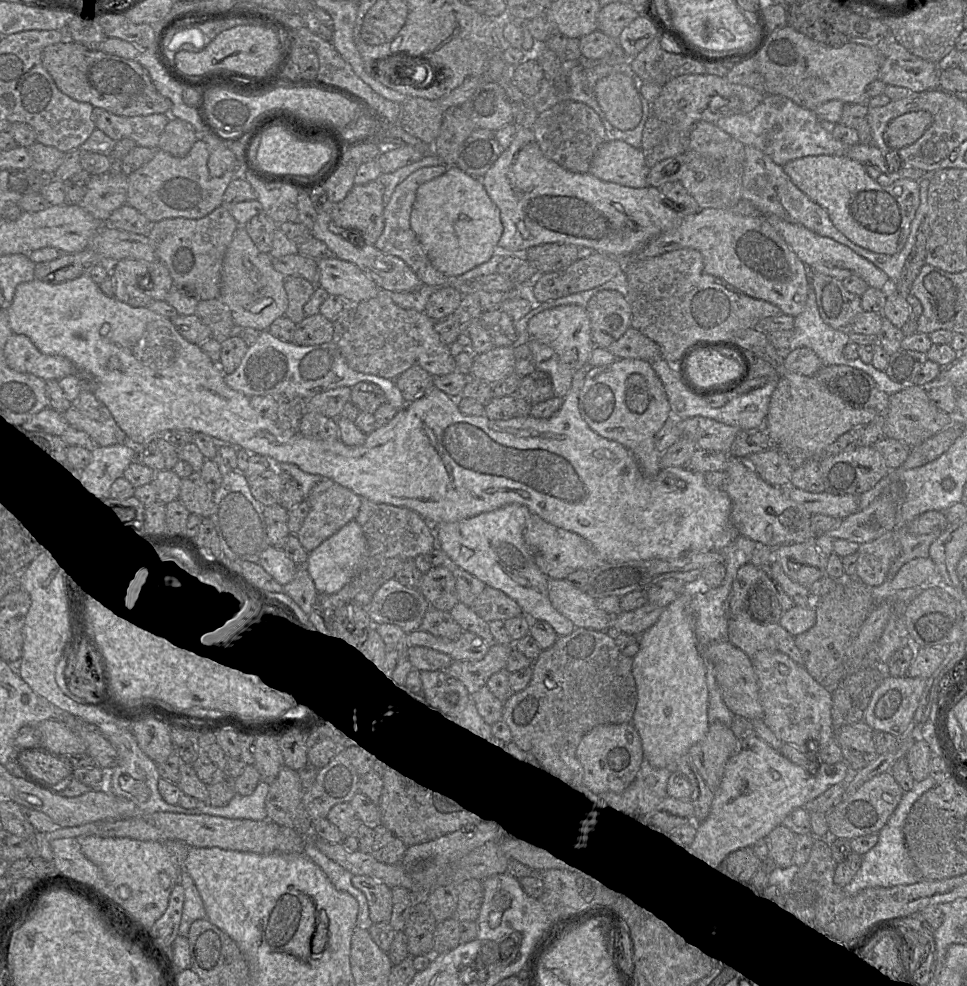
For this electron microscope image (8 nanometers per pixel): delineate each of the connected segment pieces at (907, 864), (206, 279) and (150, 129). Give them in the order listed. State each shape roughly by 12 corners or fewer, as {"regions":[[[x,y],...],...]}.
{"regions":[[[930,776],[903,793],[876,845],[843,887],[915,884],[924,879],[903,844],[902,825]],[[221,205],[153,223],[147,236],[178,288],[219,297],[238,226]],[[94,107],[95,127],[114,141],[157,147],[169,113],[119,116]]]}

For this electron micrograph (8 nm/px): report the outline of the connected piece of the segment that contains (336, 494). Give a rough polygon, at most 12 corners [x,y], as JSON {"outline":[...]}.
{"outline":[[328,478],[305,500],[297,533],[308,553],[350,521],[360,496]]}

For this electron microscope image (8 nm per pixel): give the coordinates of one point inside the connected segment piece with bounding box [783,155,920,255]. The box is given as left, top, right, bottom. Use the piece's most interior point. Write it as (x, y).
(878, 218)

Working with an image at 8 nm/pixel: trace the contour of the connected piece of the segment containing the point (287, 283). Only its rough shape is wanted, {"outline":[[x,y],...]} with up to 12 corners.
{"outline":[[284,276],[285,316],[304,319],[304,305],[316,285],[301,276]]}

